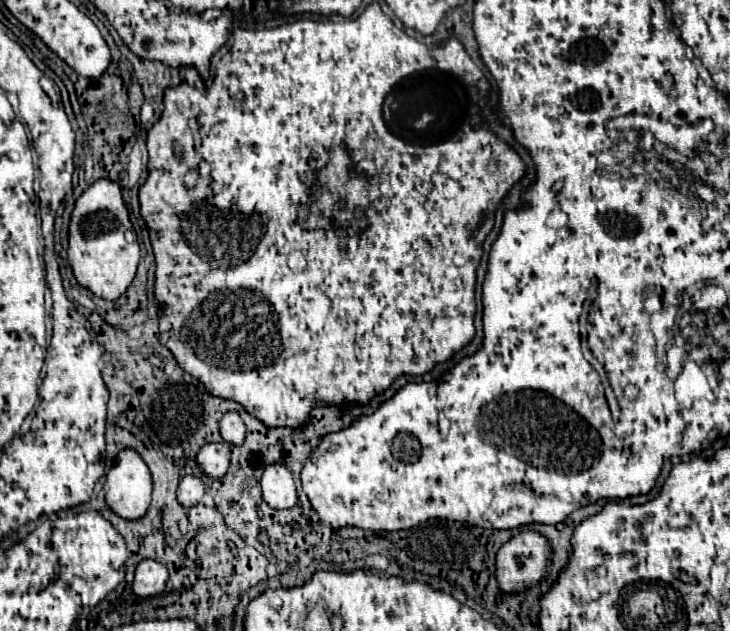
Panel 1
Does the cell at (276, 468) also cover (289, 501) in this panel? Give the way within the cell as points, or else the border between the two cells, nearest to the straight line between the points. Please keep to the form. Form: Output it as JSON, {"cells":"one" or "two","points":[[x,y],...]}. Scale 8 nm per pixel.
{"cells":"one","points":[[281,470],[289,500]]}

